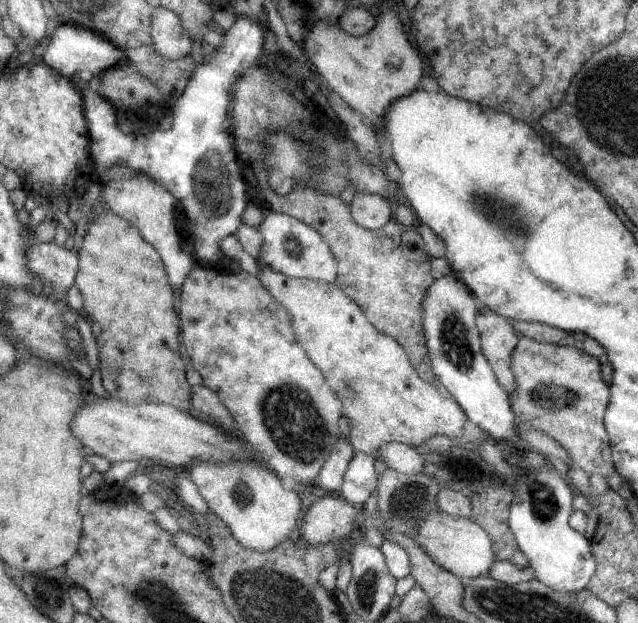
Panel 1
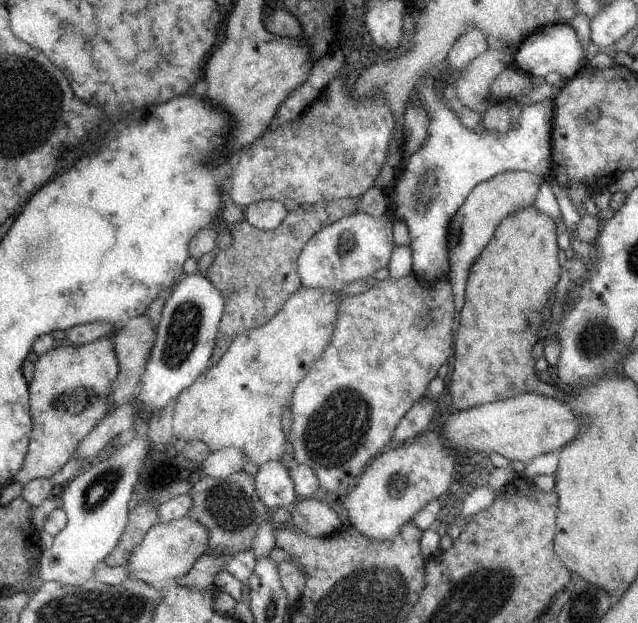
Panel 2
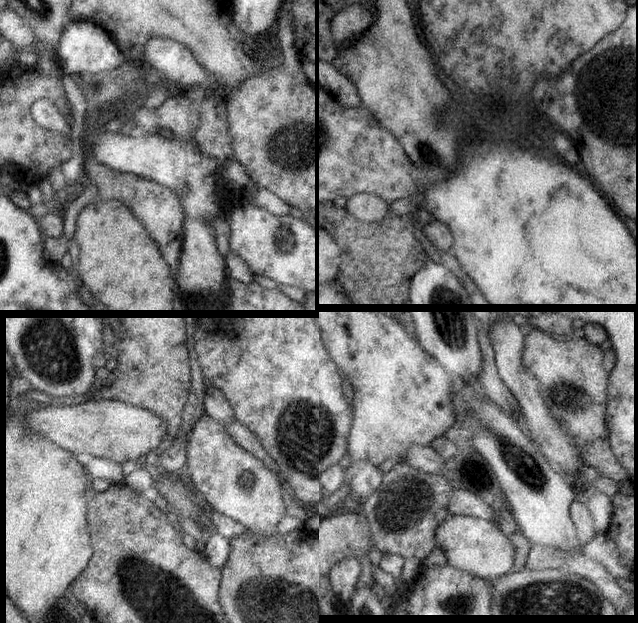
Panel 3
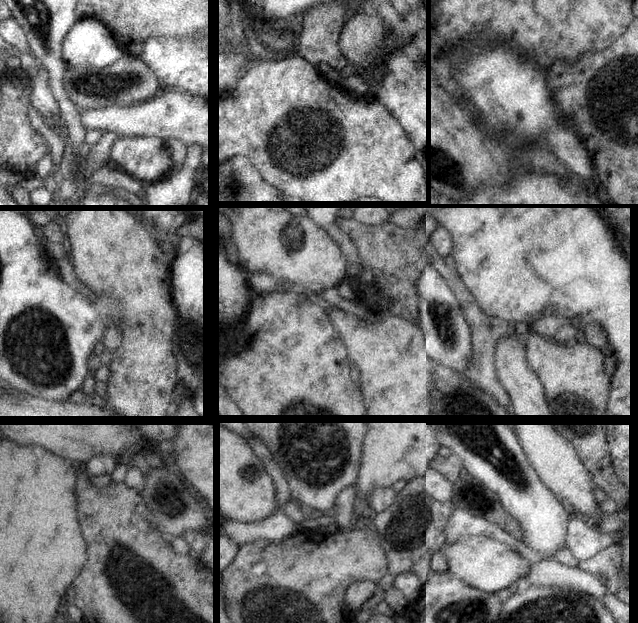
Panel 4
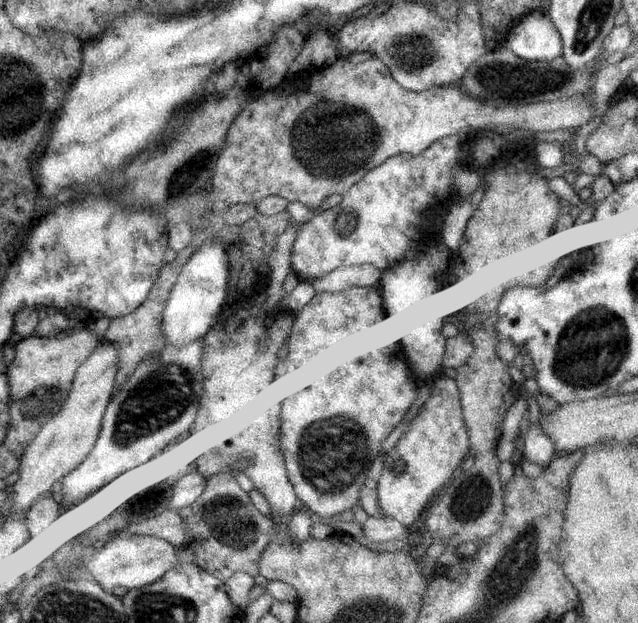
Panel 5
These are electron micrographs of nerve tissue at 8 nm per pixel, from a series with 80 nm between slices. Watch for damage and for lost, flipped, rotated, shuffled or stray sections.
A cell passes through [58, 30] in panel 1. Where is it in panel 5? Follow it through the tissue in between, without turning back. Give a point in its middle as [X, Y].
[532, 37]

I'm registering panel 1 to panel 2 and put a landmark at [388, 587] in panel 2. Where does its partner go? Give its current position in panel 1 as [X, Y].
[249, 587]

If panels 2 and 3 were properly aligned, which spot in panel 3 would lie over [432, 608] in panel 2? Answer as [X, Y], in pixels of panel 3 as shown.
[211, 614]

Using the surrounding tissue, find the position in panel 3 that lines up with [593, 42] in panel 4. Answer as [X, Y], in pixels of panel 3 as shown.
[585, 38]

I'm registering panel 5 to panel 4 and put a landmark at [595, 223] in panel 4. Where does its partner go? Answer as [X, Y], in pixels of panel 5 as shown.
[32, 222]

